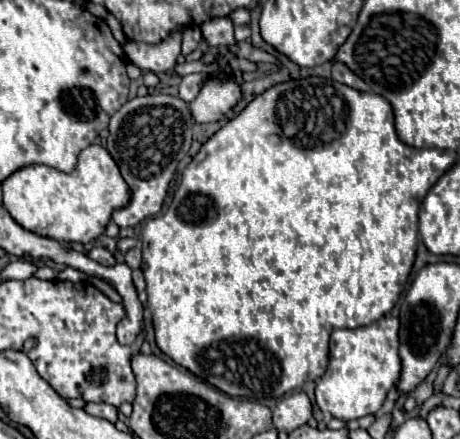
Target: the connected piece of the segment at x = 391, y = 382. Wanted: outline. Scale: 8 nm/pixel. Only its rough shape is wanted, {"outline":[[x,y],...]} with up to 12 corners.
{"outline":[[398,320],[330,334],[316,404],[380,410],[400,376]]}

